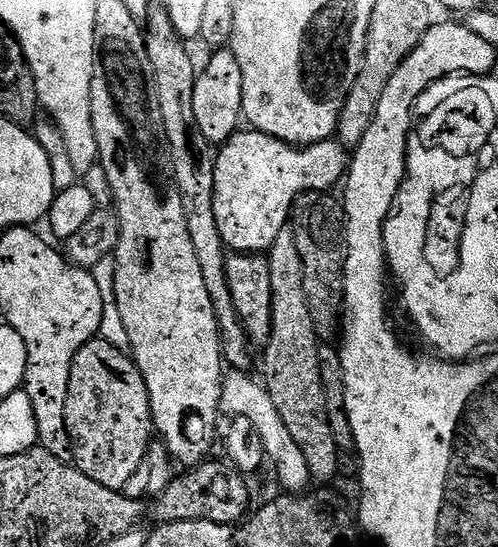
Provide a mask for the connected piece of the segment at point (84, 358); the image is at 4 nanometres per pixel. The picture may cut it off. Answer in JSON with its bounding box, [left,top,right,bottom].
[64,338,155,491]

